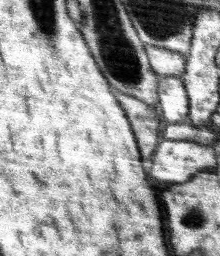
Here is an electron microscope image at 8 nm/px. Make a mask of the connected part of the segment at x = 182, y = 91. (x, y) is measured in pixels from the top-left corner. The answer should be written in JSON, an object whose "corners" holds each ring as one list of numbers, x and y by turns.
{"corners":[[182,76,161,78,161,83,158,84,157,107,160,108,167,125,188,119,188,95]]}

